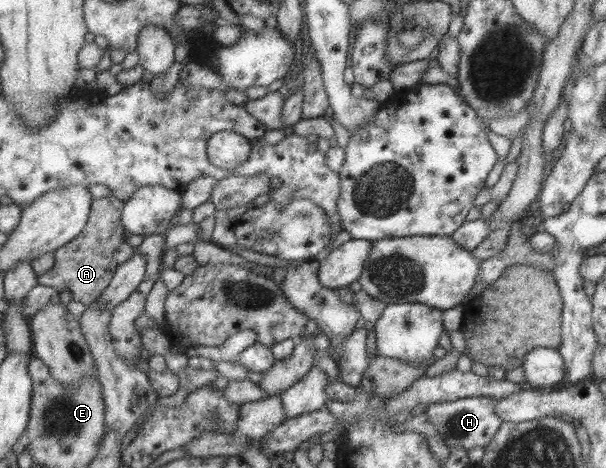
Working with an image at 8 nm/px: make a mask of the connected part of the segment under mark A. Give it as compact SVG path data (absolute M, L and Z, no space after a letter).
M107 195L93 199L90 203L88 218L83 229L70 242L53 251L54 264L50 270L37 277L42 286L52 287L64 294L68 299L90 304L108 286L117 264L112 253L123 239L125 230L120 222L123 202Z

